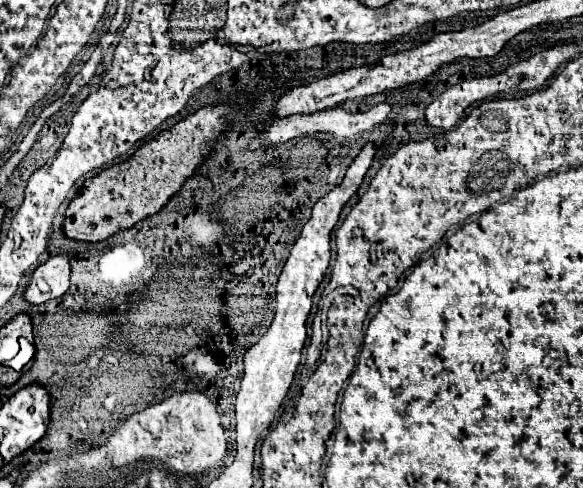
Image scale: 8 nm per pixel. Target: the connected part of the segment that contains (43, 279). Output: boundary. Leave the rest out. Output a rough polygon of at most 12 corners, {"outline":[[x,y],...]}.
{"outline":[[59,253],[33,271],[25,299],[41,305],[69,289],[71,255]]}

